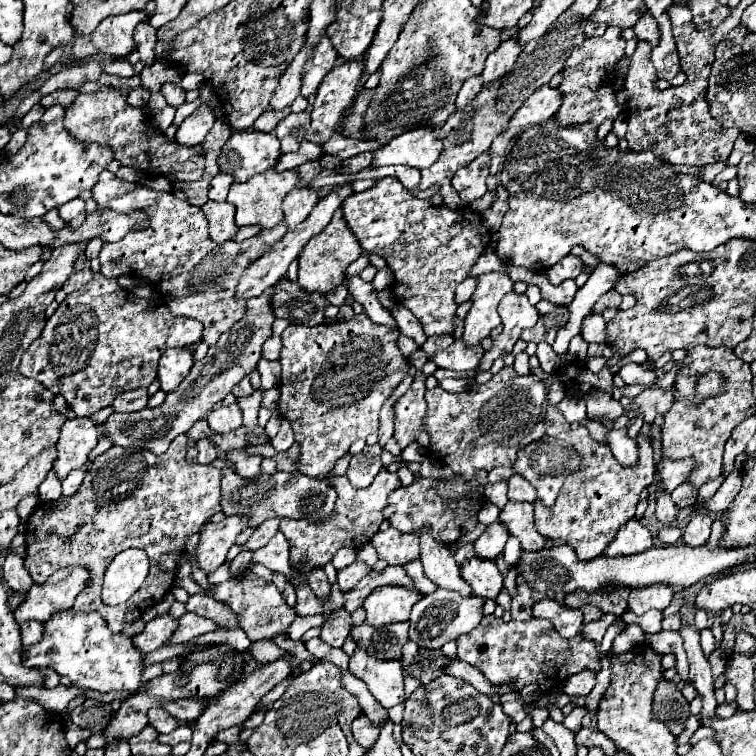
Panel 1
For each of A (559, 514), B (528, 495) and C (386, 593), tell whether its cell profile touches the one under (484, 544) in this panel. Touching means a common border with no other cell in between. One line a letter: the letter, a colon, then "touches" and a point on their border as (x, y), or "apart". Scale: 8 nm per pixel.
A: apart
B: apart
C: apart

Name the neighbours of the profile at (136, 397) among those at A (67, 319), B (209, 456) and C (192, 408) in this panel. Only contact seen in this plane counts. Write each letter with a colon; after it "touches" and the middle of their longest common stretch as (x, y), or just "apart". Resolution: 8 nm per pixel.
A: touches (127, 391)
B: apart
C: touches (130, 411)

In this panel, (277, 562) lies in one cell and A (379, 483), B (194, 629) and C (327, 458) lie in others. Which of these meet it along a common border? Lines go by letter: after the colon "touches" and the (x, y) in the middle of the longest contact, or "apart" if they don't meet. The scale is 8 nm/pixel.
A: touches (289, 550)
B: apart
C: apart

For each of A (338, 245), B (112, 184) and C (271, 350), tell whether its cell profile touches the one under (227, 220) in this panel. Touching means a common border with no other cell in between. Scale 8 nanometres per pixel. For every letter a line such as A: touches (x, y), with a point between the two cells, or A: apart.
A: apart
B: touches (208, 230)
C: apart

